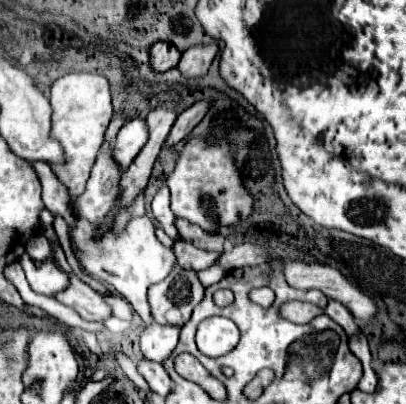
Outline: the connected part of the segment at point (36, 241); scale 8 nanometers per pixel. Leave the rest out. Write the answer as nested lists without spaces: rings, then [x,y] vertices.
[[[34,235],[28,243],[28,251],[30,251],[30,257],[34,261],[46,261],[50,257],[50,243],[46,241],[46,237],[42,235]]]

